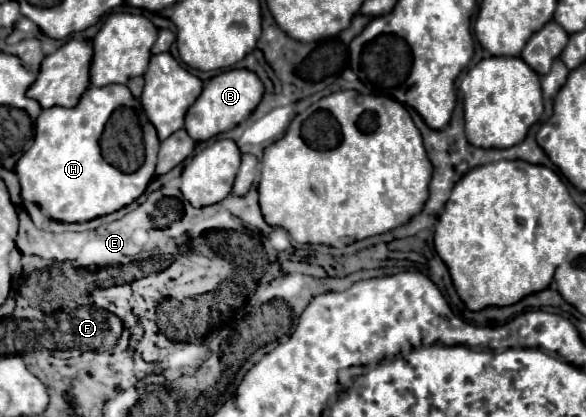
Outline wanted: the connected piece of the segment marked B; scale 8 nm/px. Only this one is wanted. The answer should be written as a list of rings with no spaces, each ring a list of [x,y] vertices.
[[[231,69],[231,71],[219,73],[213,79],[209,79],[203,93],[197,97],[197,103],[189,107],[185,115],[185,131],[195,141],[207,141],[219,133],[225,133],[237,127],[239,123],[243,123],[259,105],[261,97],[263,97],[263,83],[253,71]]]

